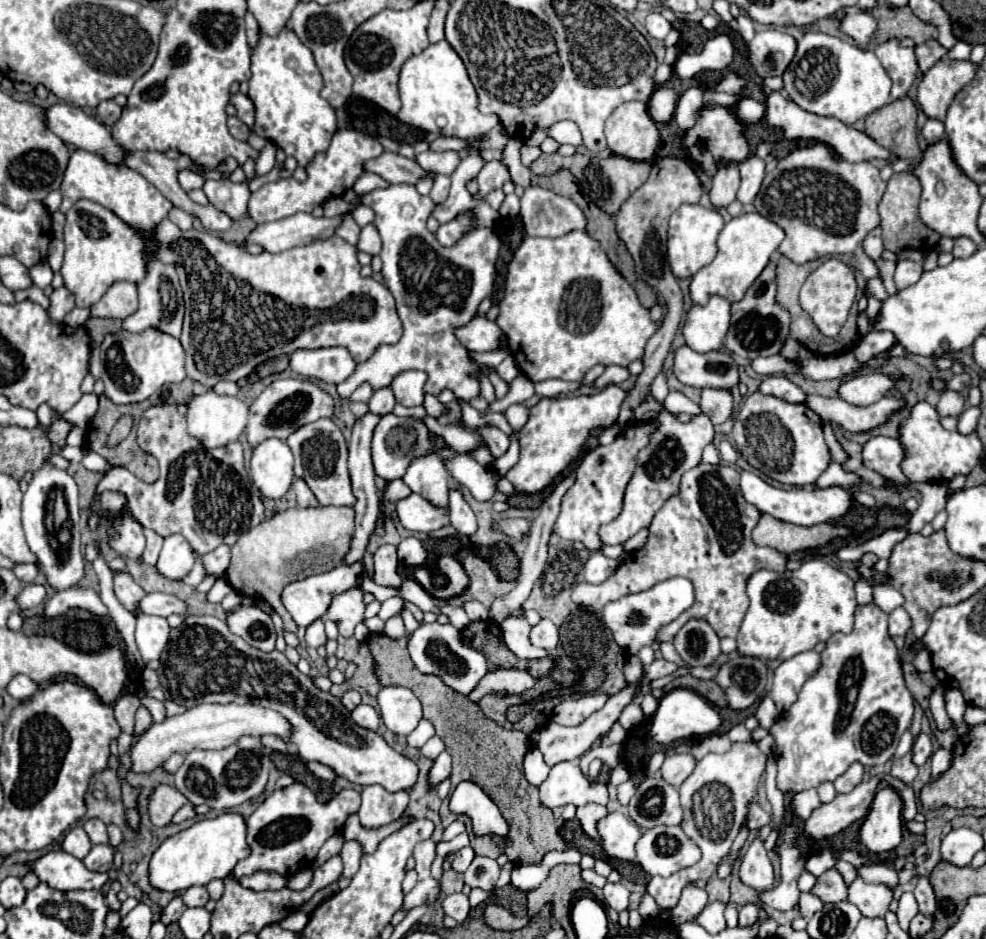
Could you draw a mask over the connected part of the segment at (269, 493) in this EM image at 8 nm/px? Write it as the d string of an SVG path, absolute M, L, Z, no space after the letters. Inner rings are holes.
M270 438L254 448L250 478L266 498L282 498L294 480L294 458L288 444Z

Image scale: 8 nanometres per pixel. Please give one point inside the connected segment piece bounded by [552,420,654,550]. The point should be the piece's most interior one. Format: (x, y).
(596, 498)

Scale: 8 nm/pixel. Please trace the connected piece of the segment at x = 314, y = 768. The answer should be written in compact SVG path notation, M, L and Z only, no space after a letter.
M308 762L306 766L308 766L308 770L310 770L316 778L320 778L320 780L330 780L330 782L336 780L336 772L334 772L332 768L320 764L320 762Z

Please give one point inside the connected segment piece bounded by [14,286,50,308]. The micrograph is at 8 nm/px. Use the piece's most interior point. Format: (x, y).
(35, 294)

